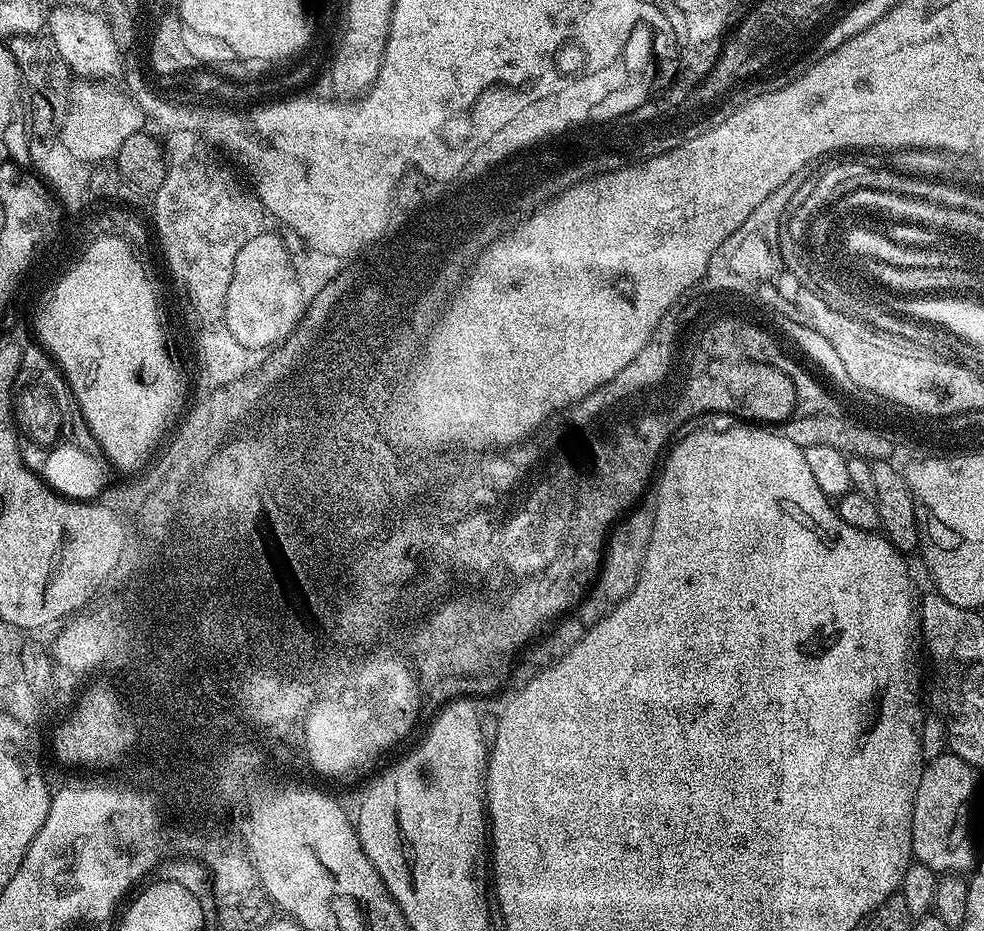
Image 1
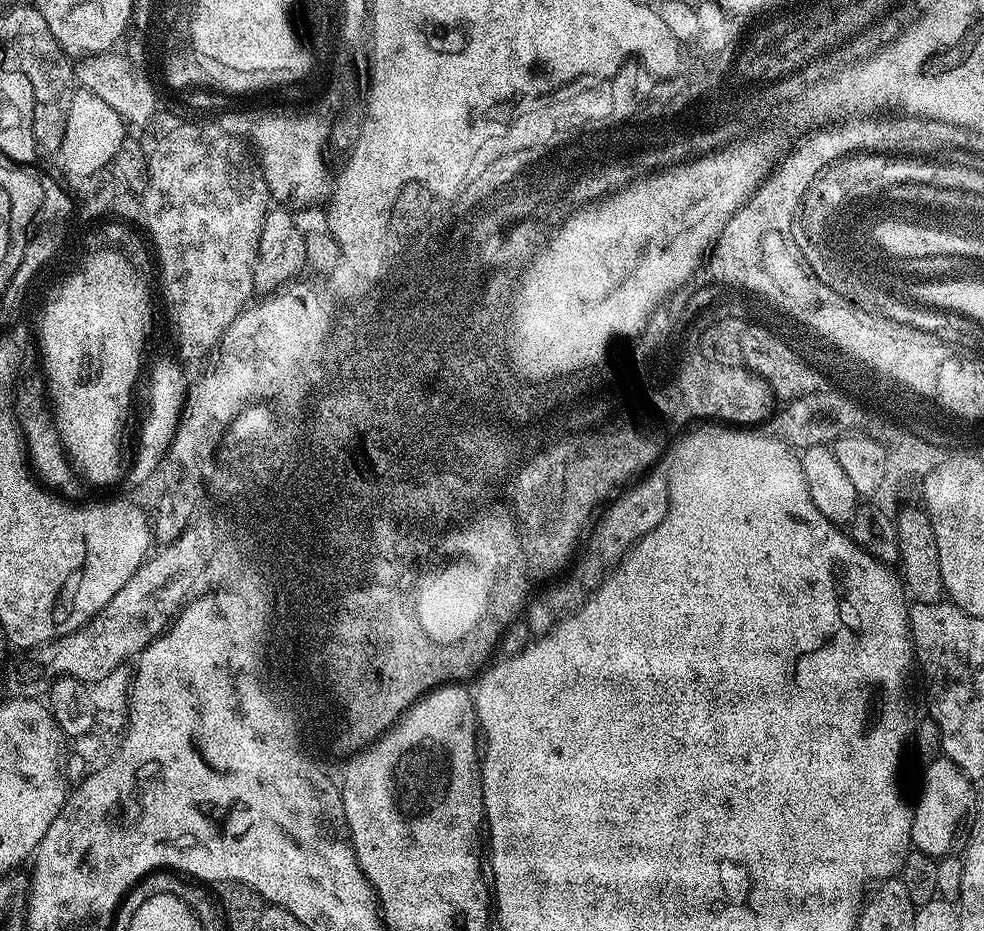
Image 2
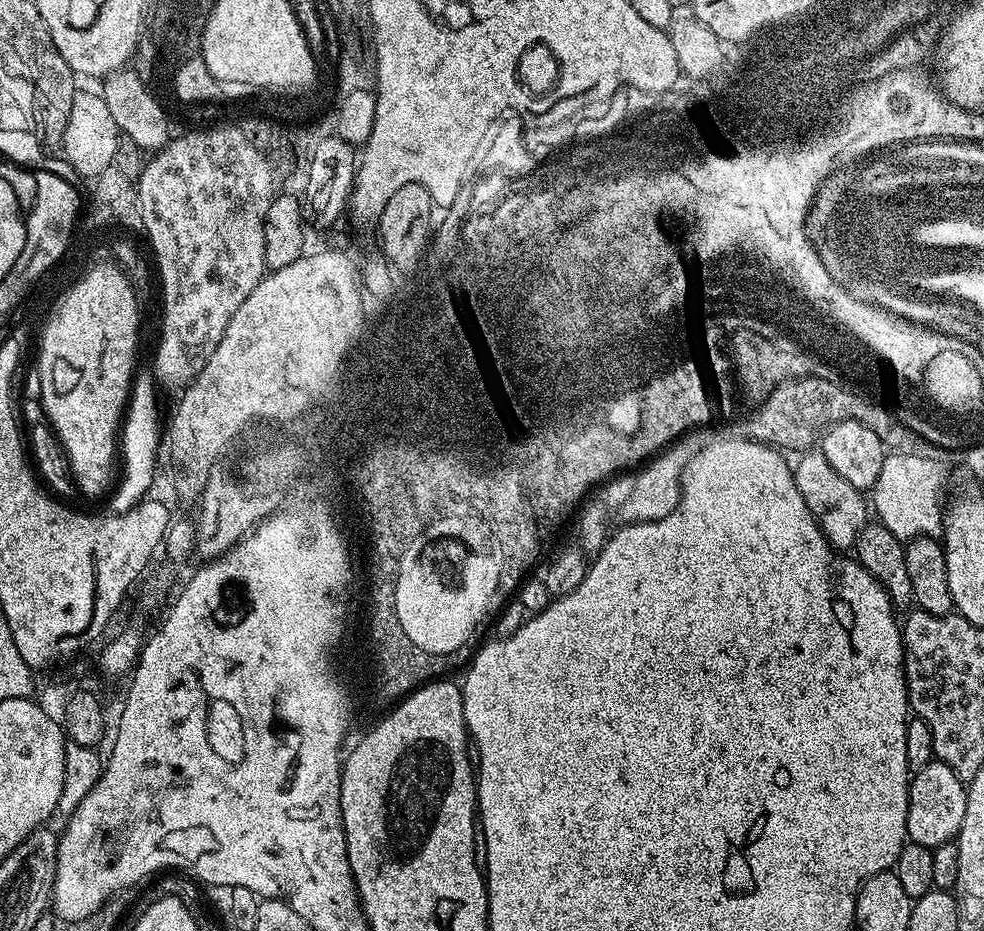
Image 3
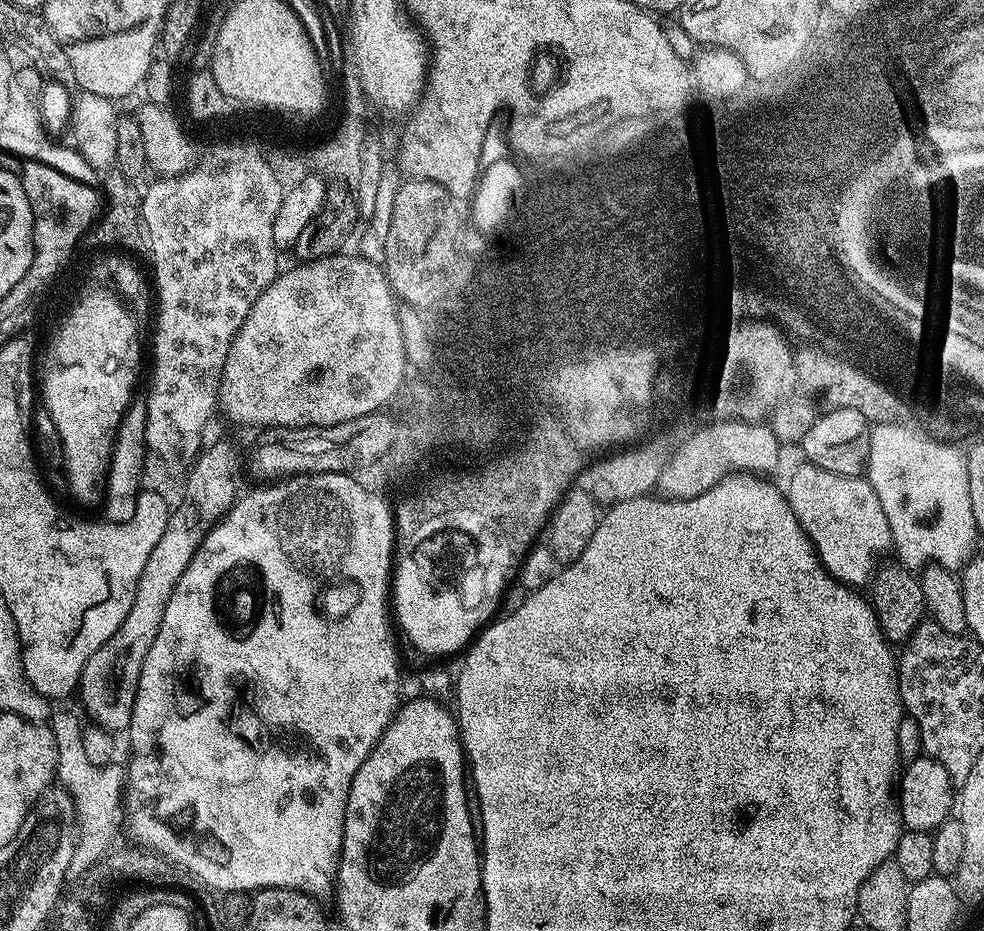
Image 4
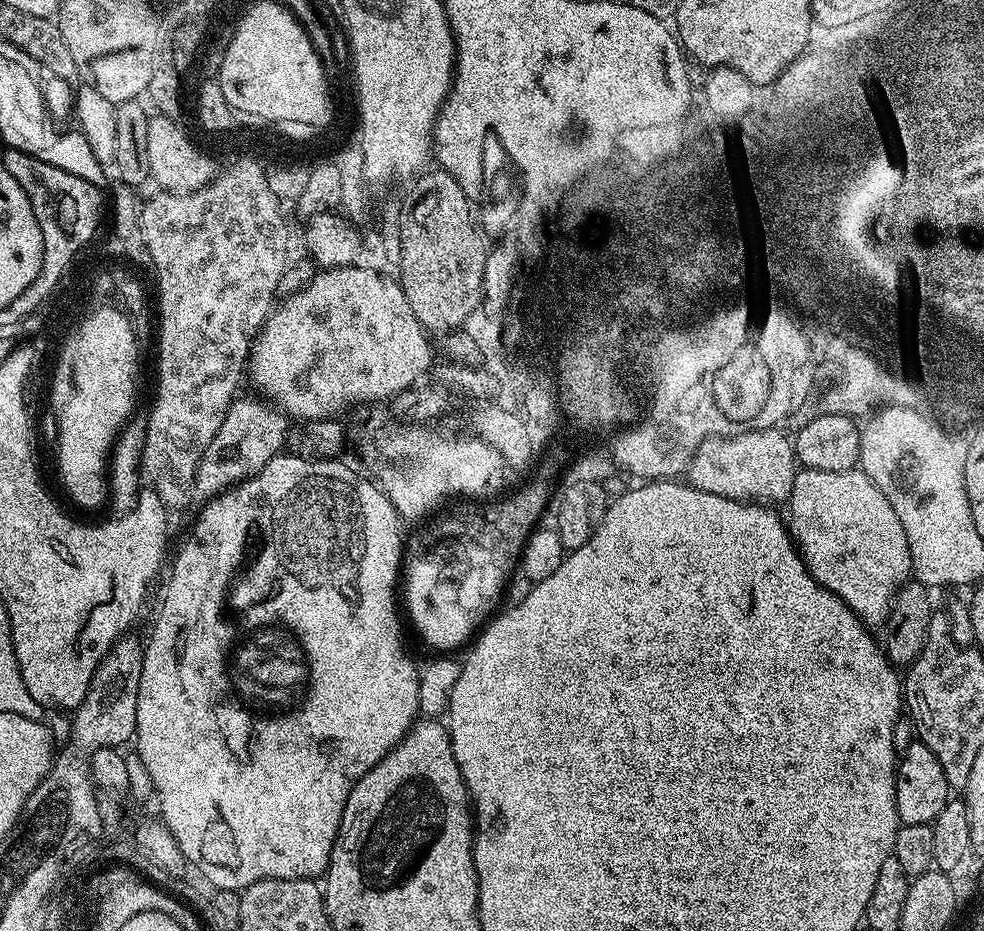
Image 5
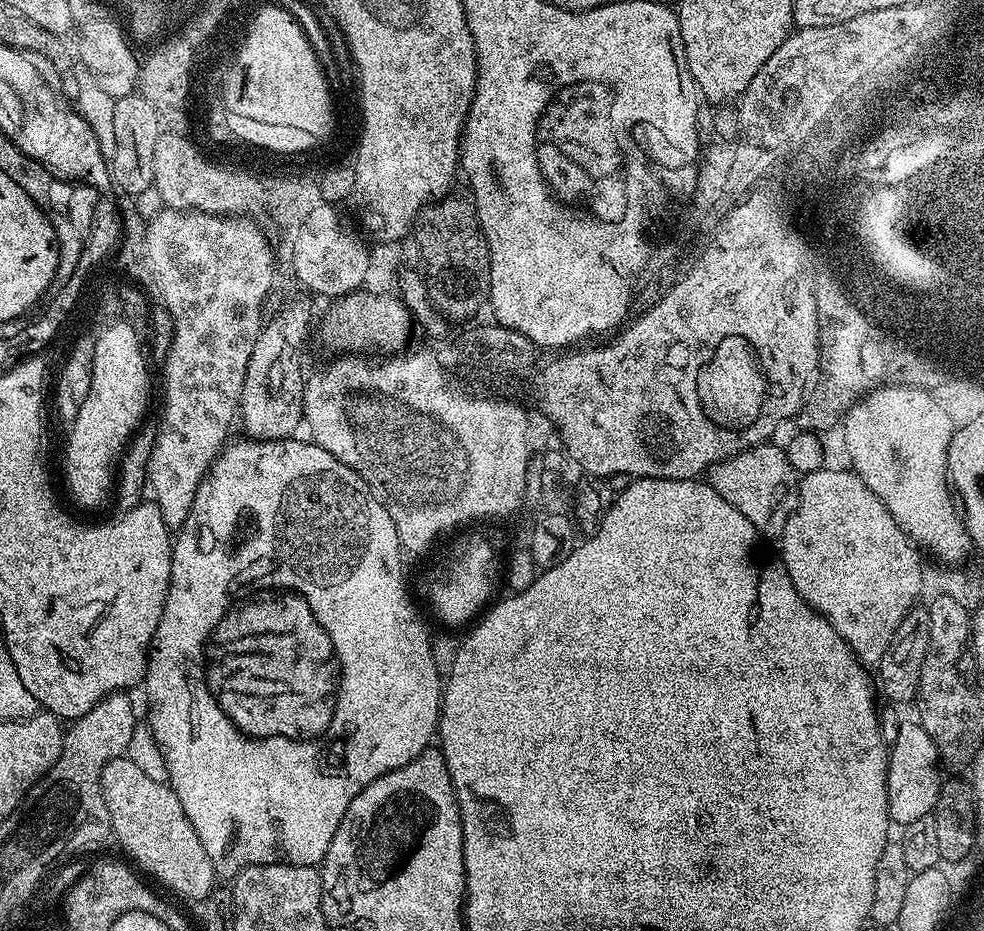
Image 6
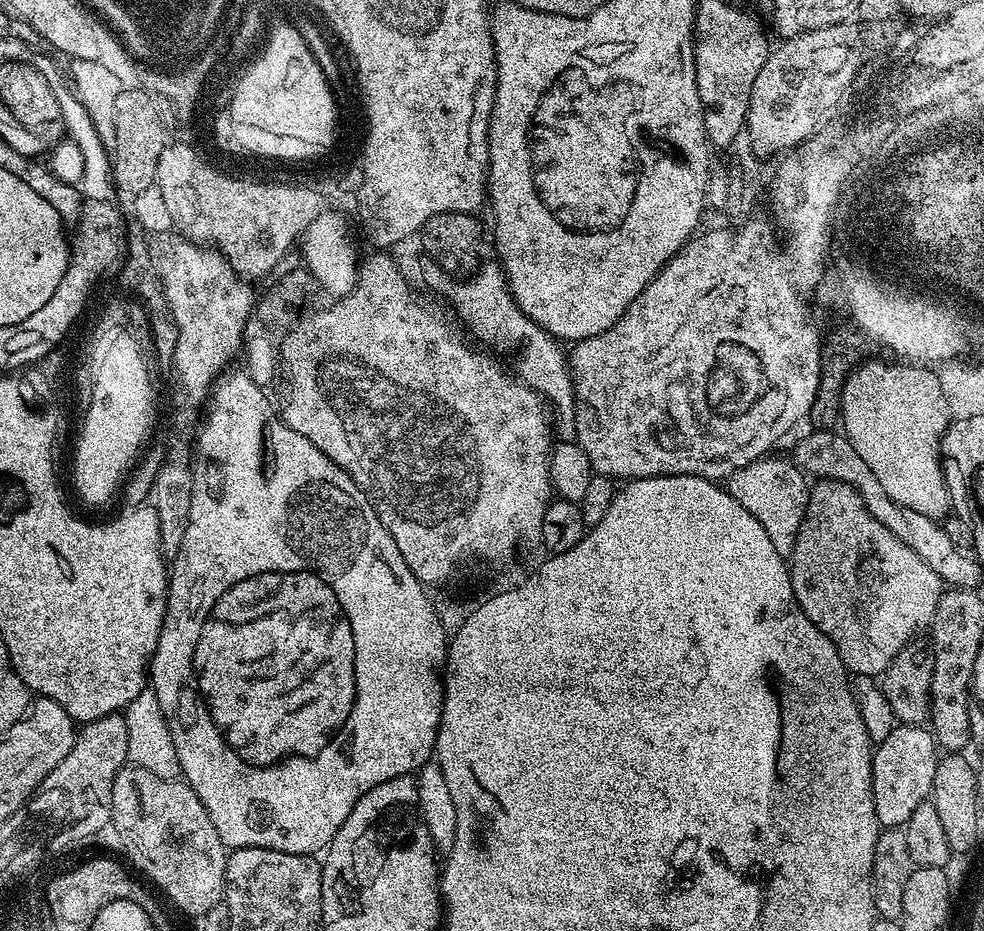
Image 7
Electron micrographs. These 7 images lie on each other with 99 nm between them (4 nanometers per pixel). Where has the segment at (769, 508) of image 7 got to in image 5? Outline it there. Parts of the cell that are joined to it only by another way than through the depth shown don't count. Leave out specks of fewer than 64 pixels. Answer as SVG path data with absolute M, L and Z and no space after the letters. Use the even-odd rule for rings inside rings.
M778 427L759 428L738 434L731 440L704 440L688 463L686 480L692 487L710 494L741 502L777 506L783 505L792 493L797 471L793 441Z

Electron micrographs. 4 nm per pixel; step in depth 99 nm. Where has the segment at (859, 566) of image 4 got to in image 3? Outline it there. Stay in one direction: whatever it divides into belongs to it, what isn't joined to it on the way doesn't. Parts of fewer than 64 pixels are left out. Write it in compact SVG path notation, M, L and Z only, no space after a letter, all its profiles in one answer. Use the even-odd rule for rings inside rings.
M820 450L805 451L797 460L800 461L795 461L794 464L796 485L812 512L812 517L820 523L820 528L832 543L833 549L851 549L858 534L870 520L870 508L866 503L865 493L846 482L846 479L830 466L830 462Z

